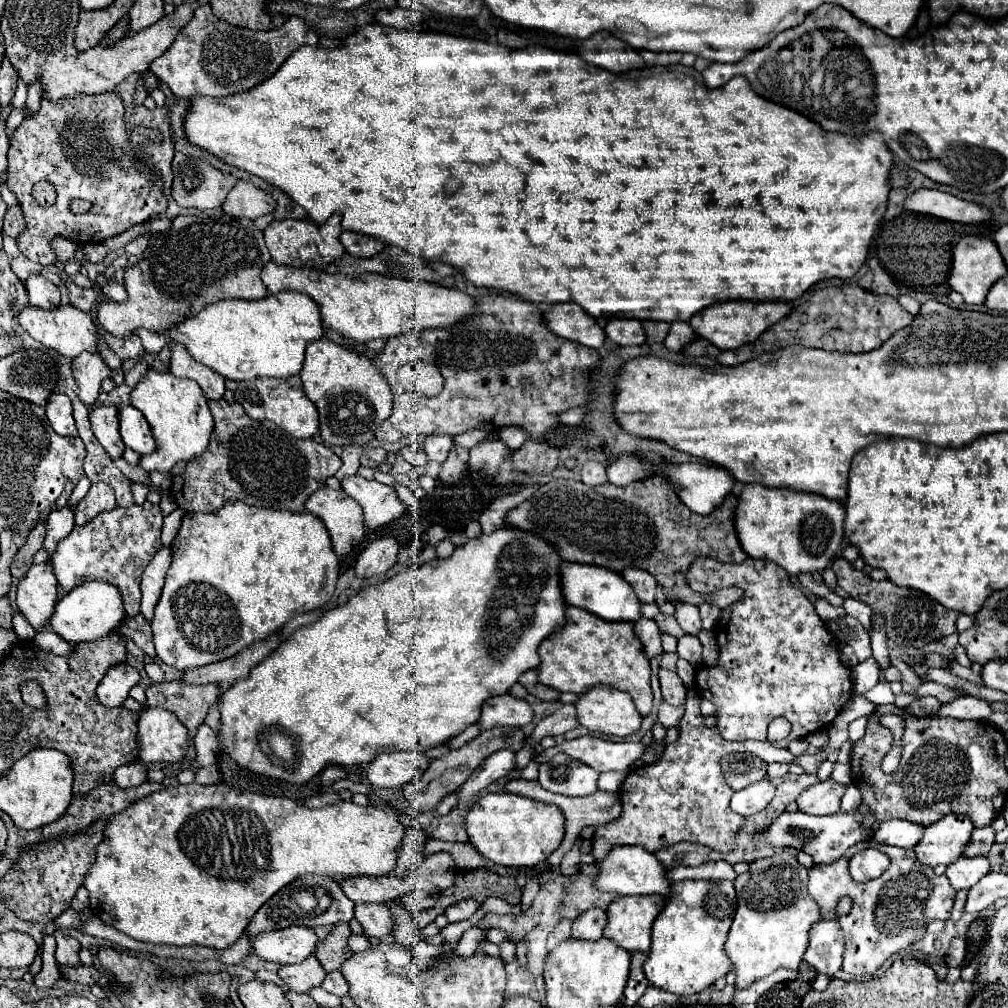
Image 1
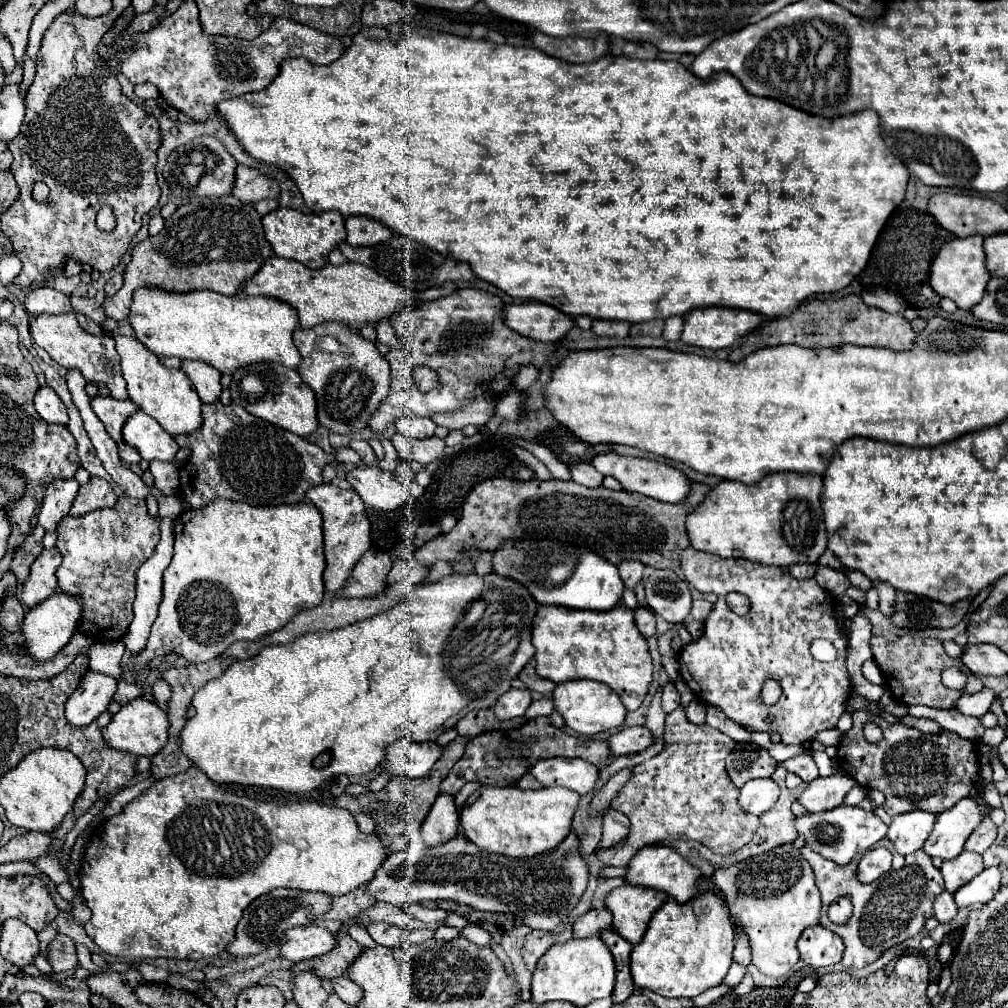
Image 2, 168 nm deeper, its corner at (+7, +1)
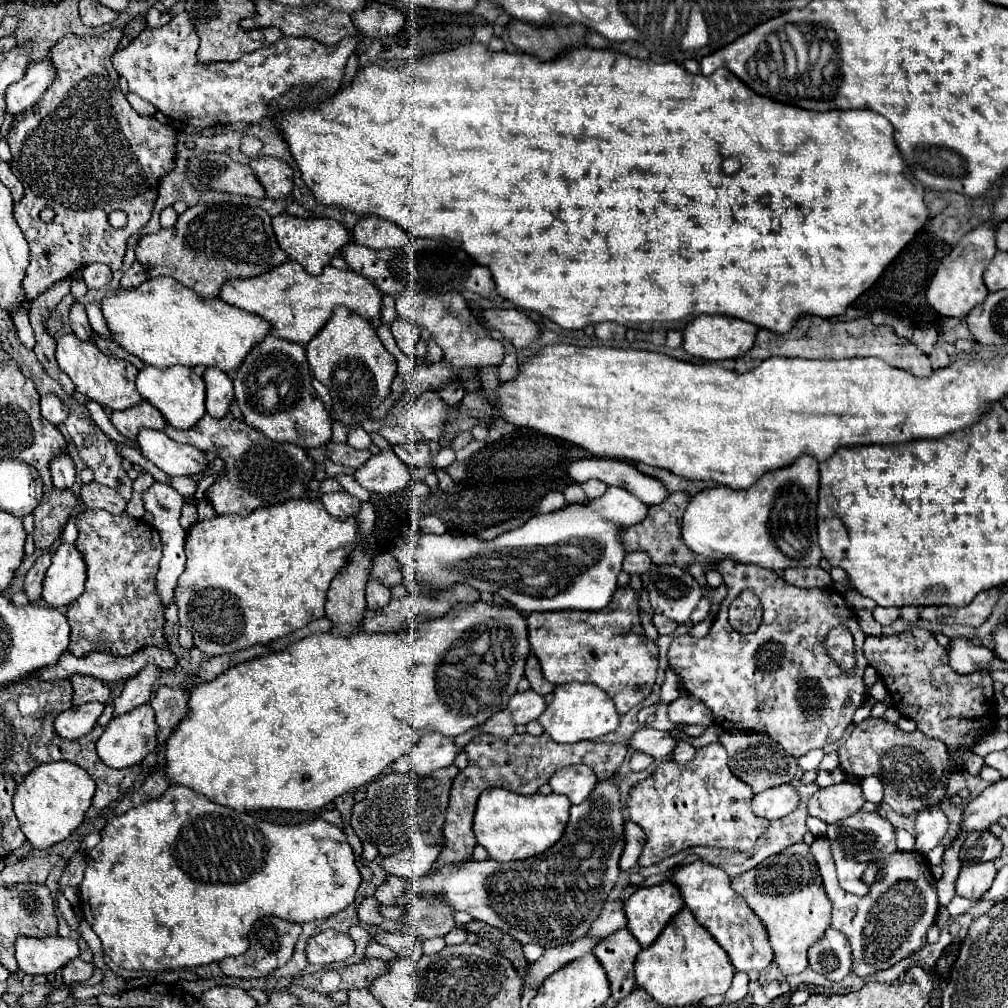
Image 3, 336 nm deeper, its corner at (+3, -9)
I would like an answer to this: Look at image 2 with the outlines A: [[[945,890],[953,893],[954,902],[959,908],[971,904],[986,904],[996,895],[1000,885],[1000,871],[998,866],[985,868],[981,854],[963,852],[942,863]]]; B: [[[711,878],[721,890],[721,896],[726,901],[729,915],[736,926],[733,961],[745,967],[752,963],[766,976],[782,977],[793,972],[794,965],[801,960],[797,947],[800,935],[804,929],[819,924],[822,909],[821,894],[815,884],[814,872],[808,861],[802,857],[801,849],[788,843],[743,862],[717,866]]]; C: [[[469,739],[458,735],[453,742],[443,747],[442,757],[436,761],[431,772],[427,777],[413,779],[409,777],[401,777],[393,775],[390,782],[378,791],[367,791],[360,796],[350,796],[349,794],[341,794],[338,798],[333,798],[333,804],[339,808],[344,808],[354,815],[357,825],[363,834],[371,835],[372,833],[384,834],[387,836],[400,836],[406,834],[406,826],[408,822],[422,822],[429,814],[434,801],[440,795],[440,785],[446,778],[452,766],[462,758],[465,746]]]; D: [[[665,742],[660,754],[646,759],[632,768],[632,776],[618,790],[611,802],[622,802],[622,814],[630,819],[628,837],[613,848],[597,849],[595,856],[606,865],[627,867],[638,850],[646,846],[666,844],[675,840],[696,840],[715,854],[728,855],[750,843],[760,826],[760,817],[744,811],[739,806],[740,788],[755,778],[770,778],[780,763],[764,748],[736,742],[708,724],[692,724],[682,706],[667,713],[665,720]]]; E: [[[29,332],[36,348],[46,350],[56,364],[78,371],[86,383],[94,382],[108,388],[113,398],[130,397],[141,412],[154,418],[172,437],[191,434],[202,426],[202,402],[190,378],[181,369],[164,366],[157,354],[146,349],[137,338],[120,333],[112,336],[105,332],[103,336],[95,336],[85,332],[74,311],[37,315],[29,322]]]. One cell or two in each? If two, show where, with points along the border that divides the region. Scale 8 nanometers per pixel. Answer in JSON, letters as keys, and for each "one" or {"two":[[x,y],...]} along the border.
{"A":{"two":[[985,868],[968,881],[952,892]]},"B":{"two":[[736,928],[747,936],[751,948],[751,962]]},"C":{"two":[[354,816],[360,812],[369,816],[374,824],[375,832]]},"D":{"two":[[736,742],[724,760],[724,767],[727,775],[739,788]]},"E":{"two":[[113,336],[115,349],[119,354],[122,377],[129,396]]}}

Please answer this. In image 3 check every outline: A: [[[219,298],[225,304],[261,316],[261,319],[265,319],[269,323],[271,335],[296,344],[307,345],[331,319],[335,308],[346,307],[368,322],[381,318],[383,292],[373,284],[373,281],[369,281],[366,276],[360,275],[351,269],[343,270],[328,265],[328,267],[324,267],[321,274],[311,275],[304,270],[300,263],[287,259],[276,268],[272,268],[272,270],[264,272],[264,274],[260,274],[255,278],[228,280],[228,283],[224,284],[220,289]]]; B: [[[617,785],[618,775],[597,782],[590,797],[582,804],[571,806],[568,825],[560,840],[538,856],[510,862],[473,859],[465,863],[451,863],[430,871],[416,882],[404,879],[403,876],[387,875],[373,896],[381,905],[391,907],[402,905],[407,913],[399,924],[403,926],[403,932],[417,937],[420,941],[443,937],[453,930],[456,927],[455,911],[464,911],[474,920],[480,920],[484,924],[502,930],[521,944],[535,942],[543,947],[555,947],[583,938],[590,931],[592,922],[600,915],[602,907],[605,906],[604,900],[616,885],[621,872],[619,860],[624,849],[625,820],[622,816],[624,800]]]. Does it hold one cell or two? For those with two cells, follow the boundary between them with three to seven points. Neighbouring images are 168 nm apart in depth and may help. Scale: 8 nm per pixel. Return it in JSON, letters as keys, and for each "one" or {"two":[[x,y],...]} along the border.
{"A":"one","B":{"two":[[402,904],[404,897],[414,888],[421,897],[440,898],[455,910]]}}

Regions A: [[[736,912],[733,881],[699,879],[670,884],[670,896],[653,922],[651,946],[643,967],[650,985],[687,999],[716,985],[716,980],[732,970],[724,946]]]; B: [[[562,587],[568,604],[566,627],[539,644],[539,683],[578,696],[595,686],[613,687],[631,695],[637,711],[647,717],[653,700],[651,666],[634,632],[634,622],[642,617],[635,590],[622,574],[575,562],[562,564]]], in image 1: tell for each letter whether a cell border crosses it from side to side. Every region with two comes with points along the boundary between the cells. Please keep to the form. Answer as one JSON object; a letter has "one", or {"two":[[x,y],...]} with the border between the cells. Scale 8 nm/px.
{"A":"one","B":{"two":[[568,606],[578,606],[605,620],[633,622]]}}

